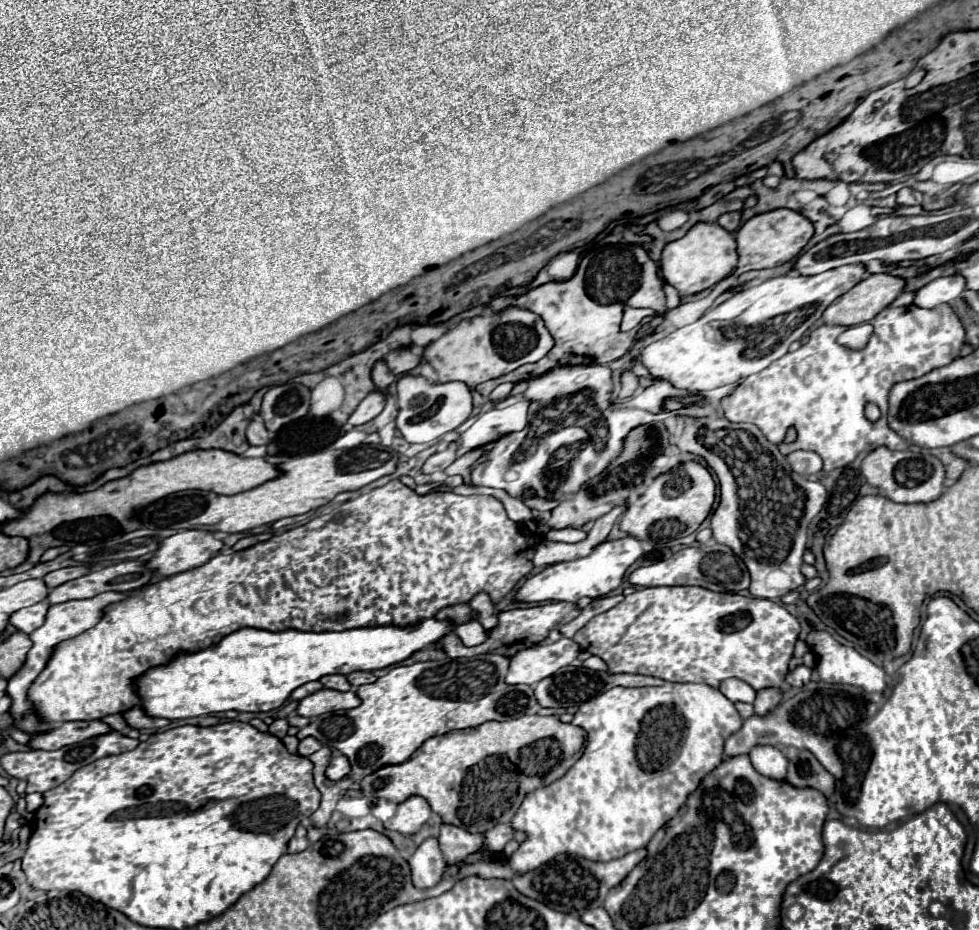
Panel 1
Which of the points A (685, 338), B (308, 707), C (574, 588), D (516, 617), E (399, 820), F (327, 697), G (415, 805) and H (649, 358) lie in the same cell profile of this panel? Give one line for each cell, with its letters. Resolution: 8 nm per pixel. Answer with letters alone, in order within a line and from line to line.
A H
B F
C
D
E G

